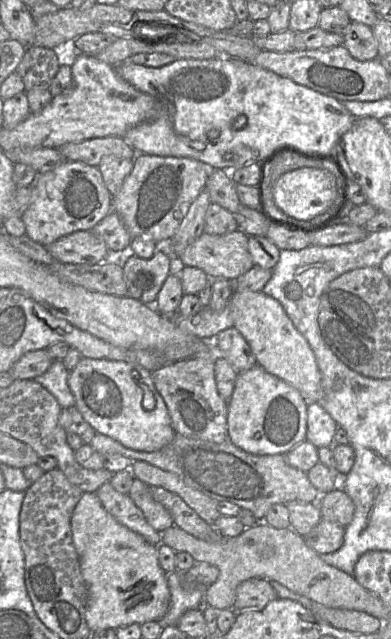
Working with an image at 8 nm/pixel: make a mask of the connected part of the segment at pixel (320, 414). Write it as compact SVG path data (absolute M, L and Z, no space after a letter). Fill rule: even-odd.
M317 402L308 403L306 440L317 448L332 447L337 423Z

